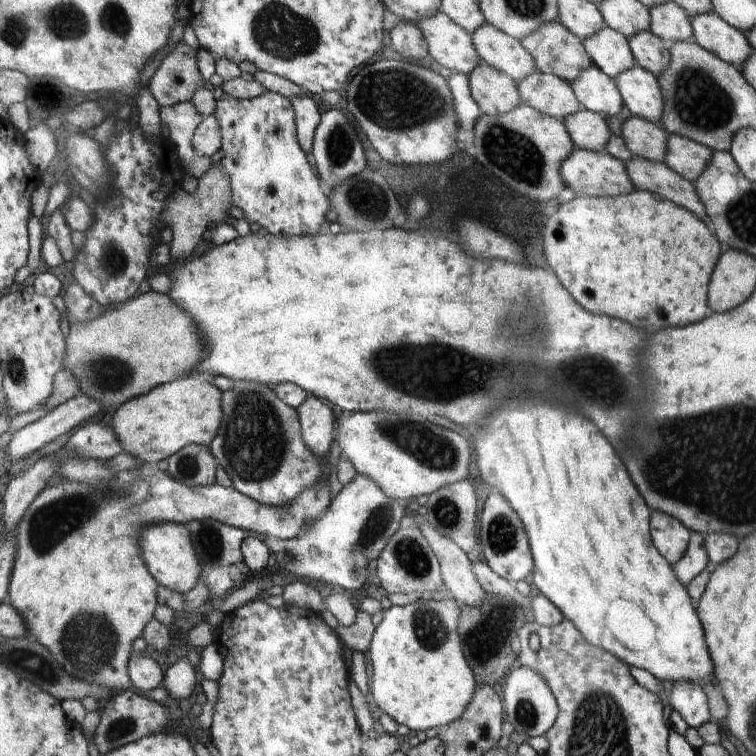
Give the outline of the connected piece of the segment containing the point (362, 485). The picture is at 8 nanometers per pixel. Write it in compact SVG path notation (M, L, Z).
M356 474L356 478L336 494L331 507L312 522L310 530L291 539L274 536L262 536L262 539L269 552L274 554L275 566L282 572L340 586L344 590L356 590L368 578L370 560L379 558L386 542L399 530L400 518L404 516L399 501L382 492L368 476Z

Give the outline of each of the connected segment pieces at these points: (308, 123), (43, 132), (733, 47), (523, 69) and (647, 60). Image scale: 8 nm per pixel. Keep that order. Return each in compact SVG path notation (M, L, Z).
M309 94L298 96L298 100L291 100L291 104L294 106L295 120L298 123L300 148L303 148L307 156L312 152L313 138L316 127L320 124L321 114Z
M40 123L38 126L28 129L25 135L28 160L32 161L34 168L40 168L40 172L43 173L56 159L57 133L50 130L46 124Z
M715 12L692 17L691 25L695 32L694 41L740 71L752 55L753 48L748 44L747 35Z
M485 22L471 35L481 62L507 73L512 80L524 80L536 71L536 61L531 52L515 37L508 36L508 33Z
M650 29L627 38L627 41L631 45L635 62L644 70L648 70L658 78L668 68L670 48L674 46L672 41L658 38Z

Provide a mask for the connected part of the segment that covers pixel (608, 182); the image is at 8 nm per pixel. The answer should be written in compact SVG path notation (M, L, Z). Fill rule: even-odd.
M575 147L571 156L564 160L560 166L560 176L563 176L564 184L576 196L612 197L630 194L635 188L628 178L626 162L616 159L607 152L592 152Z

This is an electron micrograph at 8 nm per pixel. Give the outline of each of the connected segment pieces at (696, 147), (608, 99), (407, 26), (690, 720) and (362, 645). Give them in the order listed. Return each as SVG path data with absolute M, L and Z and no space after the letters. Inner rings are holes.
M671 134L668 138L667 156L664 158L664 164L694 183L703 175L708 162L712 159L712 152L711 148L703 144Z
M592 64L571 83L582 107L606 116L616 116L624 106L624 99L616 81Z
M403 21L389 31L388 45L405 58L422 60L430 55L427 40L419 25Z
M696 684L674 685L670 694L669 702L692 728L698 728L710 720L710 710L706 696L700 686Z
M357 609L356 620L352 626L348 626L348 628L342 624L336 626L337 634L341 640L344 640L351 655L354 652L360 652L360 654L368 652L374 631L375 627L371 616L360 609Z

